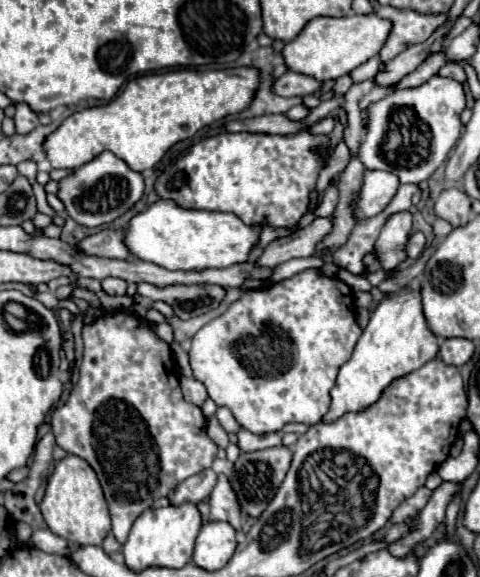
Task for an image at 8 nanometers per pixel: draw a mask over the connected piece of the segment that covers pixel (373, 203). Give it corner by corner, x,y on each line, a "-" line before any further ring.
365,172
361,200
355,206
357,220
379,214
395,196
397,188
397,176
391,172

